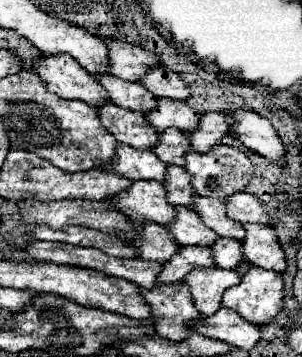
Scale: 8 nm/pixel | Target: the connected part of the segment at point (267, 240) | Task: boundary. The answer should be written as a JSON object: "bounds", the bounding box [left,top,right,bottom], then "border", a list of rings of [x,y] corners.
{"bounds":[241,224,285,272],"border":[[[243,224],[247,232],[241,240],[243,256],[253,266],[283,272],[285,270],[285,256],[277,242],[275,230],[267,224]]]}

